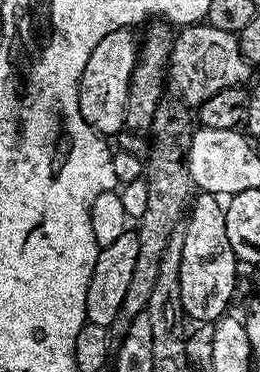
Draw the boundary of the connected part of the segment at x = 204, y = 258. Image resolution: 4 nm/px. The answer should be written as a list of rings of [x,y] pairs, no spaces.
[[[202,191],[197,201],[194,199],[191,204],[193,206],[193,217],[190,218],[189,224],[184,225],[185,237],[183,238],[183,250],[181,251],[181,261],[179,262],[179,294],[181,295],[181,310],[185,313],[190,321],[193,320],[209,320],[208,322],[216,322],[230,311],[229,303],[233,300],[233,291],[237,288],[237,268],[239,269],[239,261],[235,253],[231,250],[231,242],[227,242],[227,226],[225,225],[225,209],[222,201],[216,195]]]

